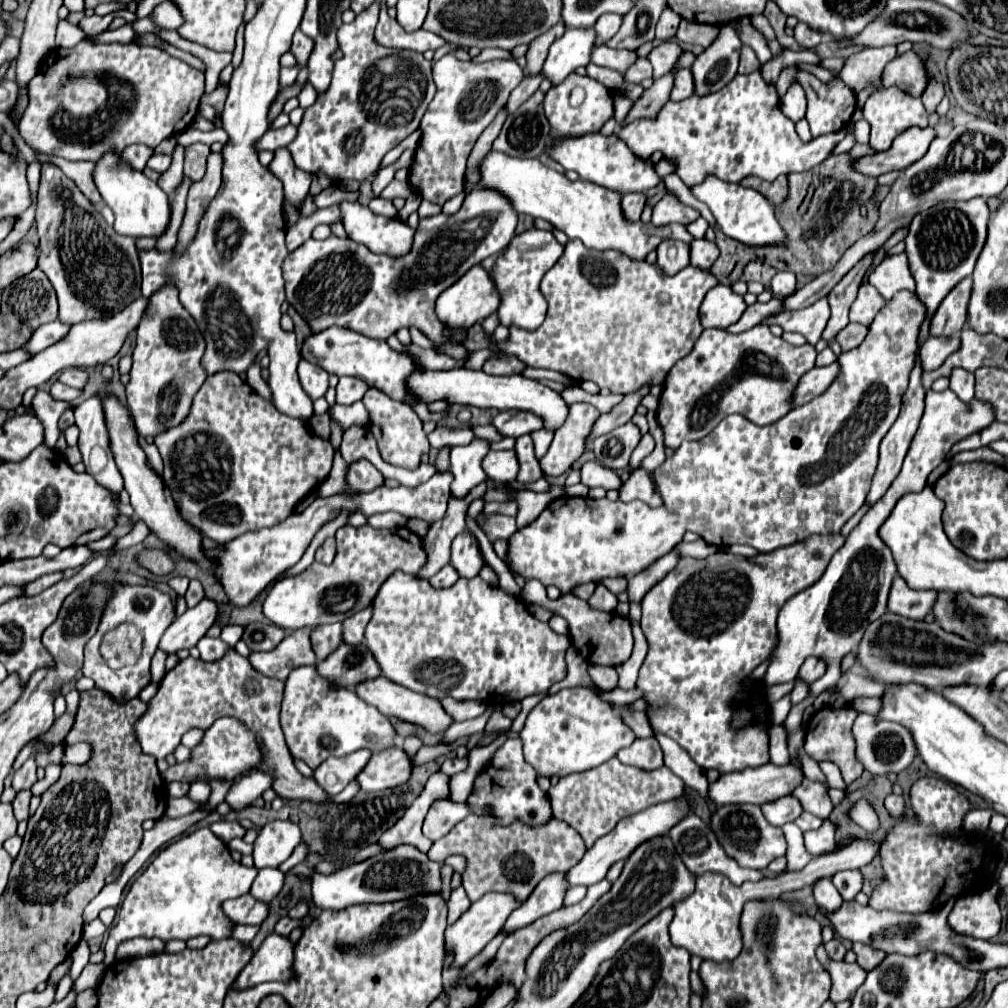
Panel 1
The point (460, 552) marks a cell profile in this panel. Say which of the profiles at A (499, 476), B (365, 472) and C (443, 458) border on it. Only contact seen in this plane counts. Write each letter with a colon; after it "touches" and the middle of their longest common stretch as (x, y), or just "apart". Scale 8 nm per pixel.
A: apart
B: apart
C: apart

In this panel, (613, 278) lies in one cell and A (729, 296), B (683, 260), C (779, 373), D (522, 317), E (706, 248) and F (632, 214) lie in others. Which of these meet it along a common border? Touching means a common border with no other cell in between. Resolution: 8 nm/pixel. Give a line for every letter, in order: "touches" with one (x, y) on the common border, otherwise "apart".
A: touches (701, 305)
B: touches (668, 272)
C: touches (683, 357)
D: touches (543, 296)
E: touches (699, 267)
F: apart

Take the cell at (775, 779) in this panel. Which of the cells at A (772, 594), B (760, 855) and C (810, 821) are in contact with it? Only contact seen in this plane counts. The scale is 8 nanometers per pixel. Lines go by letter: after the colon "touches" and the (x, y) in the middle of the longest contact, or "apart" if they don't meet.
A: touches (745, 768)
B: touches (740, 803)
C: apart

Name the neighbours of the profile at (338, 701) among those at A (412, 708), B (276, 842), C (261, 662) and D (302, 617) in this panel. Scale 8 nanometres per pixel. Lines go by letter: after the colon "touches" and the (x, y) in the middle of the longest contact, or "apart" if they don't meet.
A: touches (369, 704)
B: apart
C: touches (299, 666)
D: apart

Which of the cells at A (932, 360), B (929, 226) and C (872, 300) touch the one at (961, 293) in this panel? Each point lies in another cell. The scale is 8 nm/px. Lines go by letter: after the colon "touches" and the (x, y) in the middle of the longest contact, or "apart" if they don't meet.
A: touches (945, 335)
B: touches (943, 299)
C: apart

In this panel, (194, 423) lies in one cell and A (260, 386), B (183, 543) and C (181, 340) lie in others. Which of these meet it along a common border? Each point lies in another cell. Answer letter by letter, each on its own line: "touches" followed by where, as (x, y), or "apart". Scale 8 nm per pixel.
A: touches (256, 392)
B: touches (175, 504)
C: touches (189, 411)

